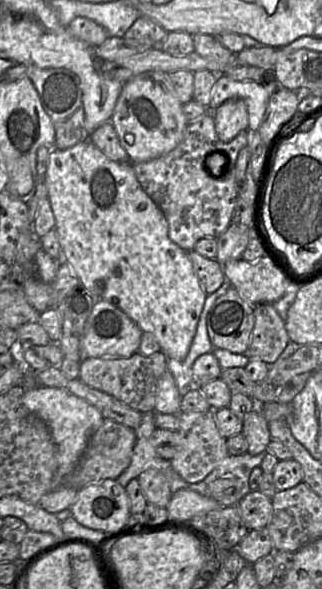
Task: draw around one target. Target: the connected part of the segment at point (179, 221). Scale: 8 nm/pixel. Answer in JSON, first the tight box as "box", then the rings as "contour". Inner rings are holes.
{"box":[132,112,248,251],"contour":[[[207,112],[197,120],[190,121],[185,129],[184,138],[169,153],[149,161],[132,163],[134,174],[153,202],[162,211],[168,224],[168,236],[172,242],[184,251],[193,251],[195,244],[202,238],[218,238],[231,224],[236,198],[236,160],[241,149],[248,146],[248,133],[241,131],[234,139],[223,142],[217,136],[212,112]],[[220,152],[226,157],[226,170],[218,177],[211,176],[205,169],[206,157]]]}

